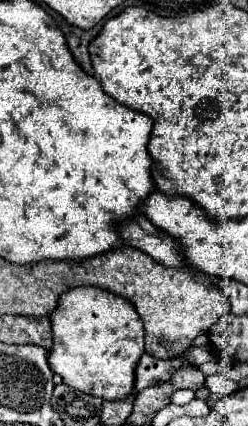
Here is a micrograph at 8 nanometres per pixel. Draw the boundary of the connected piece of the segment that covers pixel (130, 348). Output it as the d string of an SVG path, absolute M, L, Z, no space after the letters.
M74 287L60 295L50 321L54 345L48 363L66 385L106 401L132 393L136 363L144 353L144 327L128 299L100 287Z

